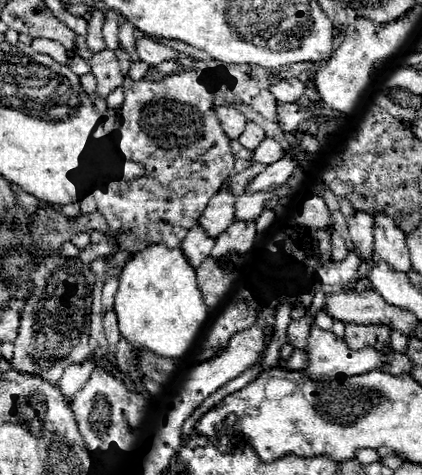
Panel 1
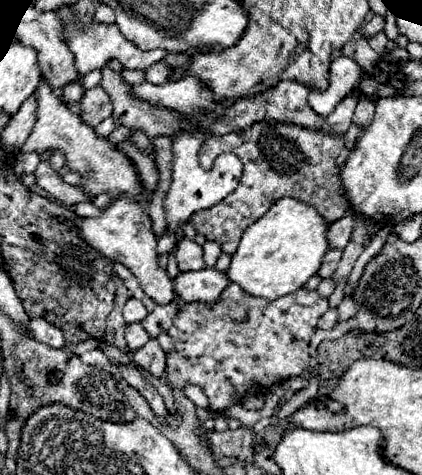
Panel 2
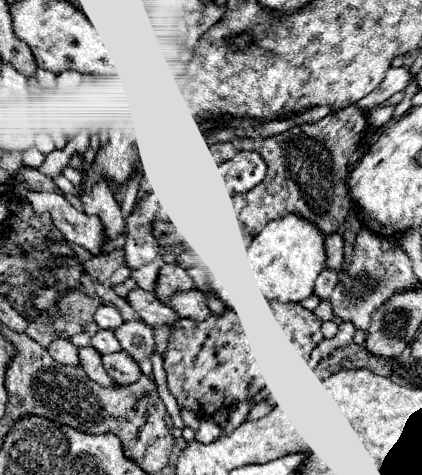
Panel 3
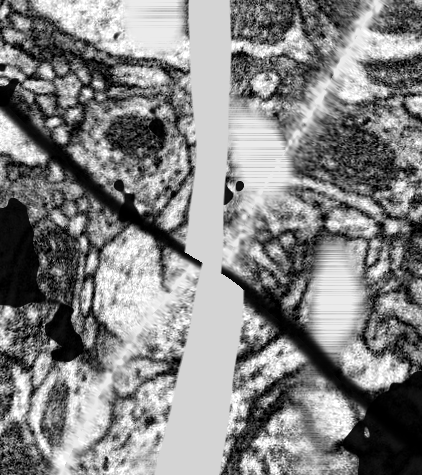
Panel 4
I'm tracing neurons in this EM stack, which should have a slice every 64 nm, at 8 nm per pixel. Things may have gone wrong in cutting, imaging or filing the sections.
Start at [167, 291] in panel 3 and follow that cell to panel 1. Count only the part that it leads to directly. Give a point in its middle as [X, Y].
[239, 239]

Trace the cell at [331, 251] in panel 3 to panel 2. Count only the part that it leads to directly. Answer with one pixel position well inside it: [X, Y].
[340, 231]

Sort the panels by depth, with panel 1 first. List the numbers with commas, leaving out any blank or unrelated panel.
1, 4, 2, 3

